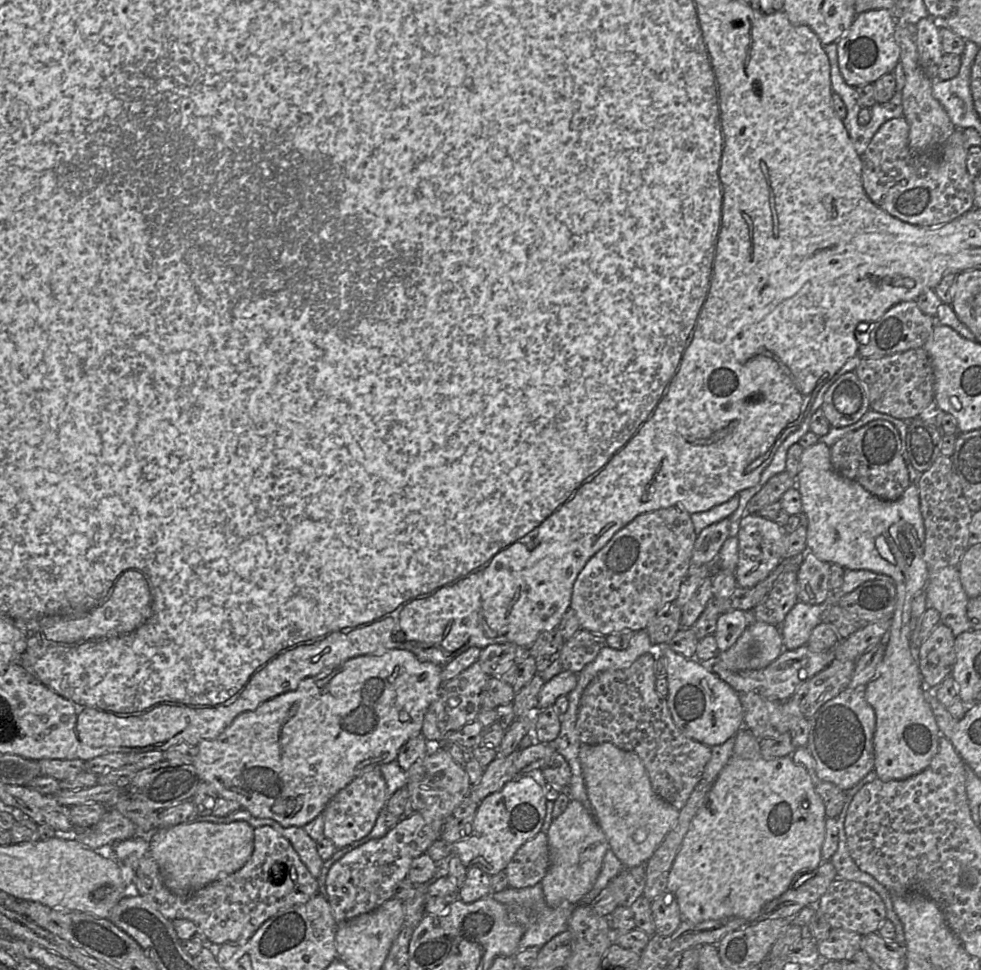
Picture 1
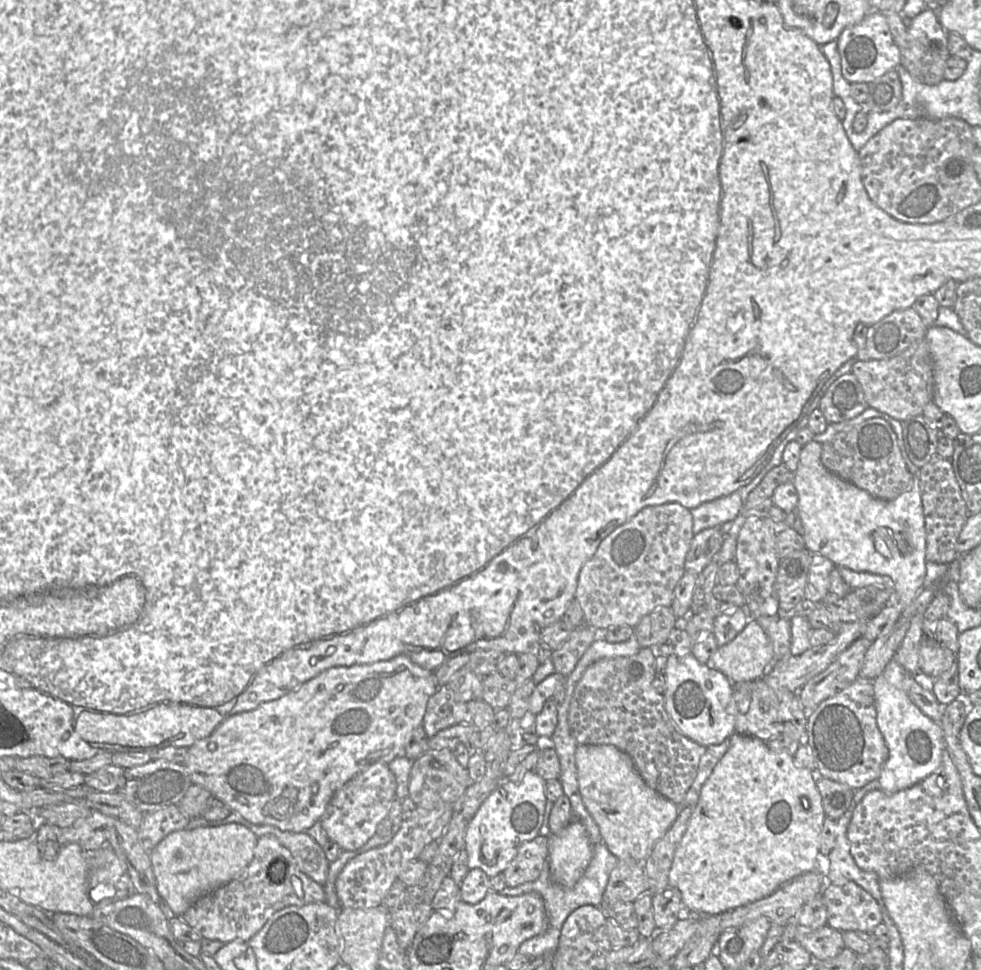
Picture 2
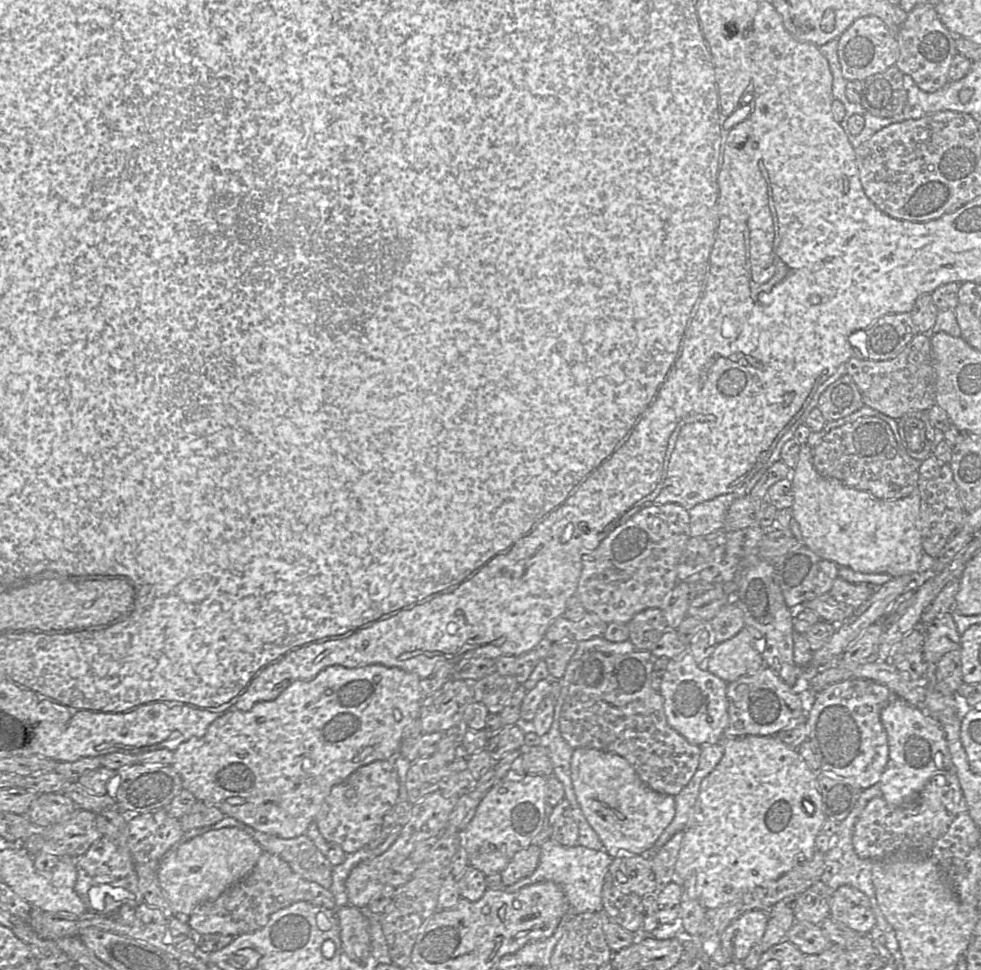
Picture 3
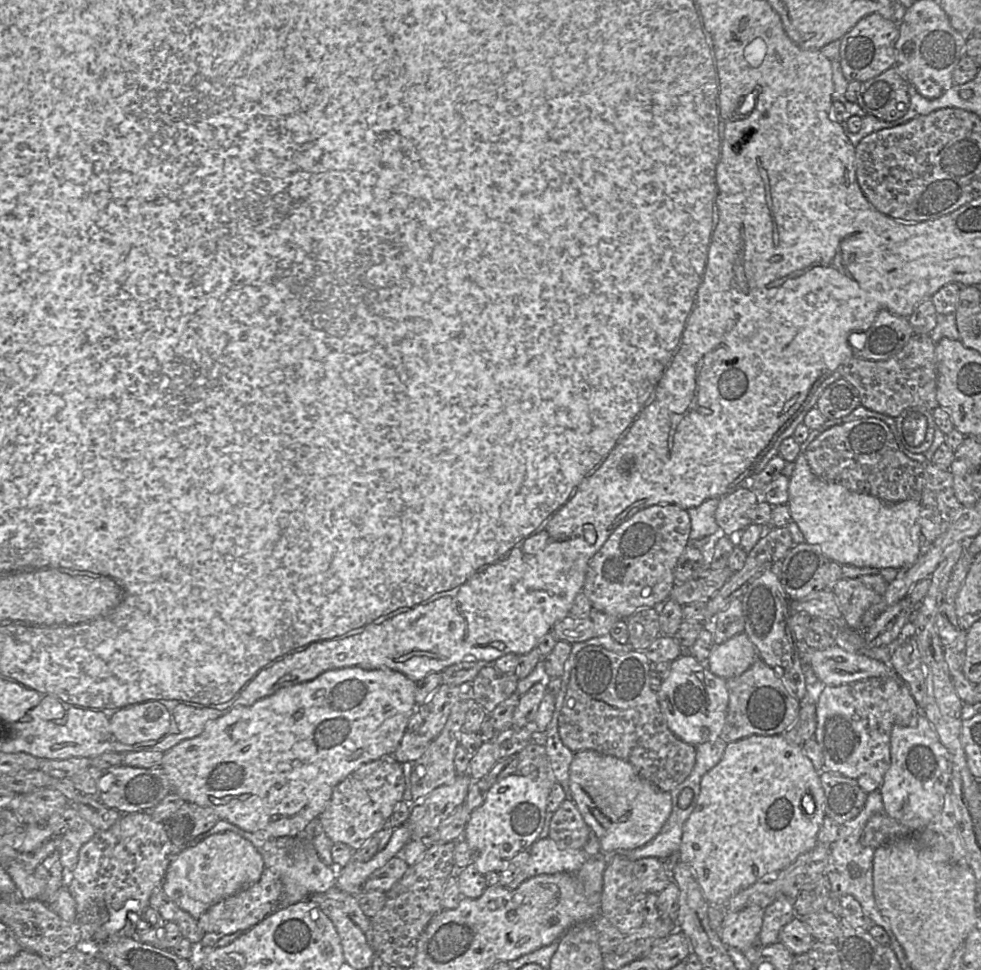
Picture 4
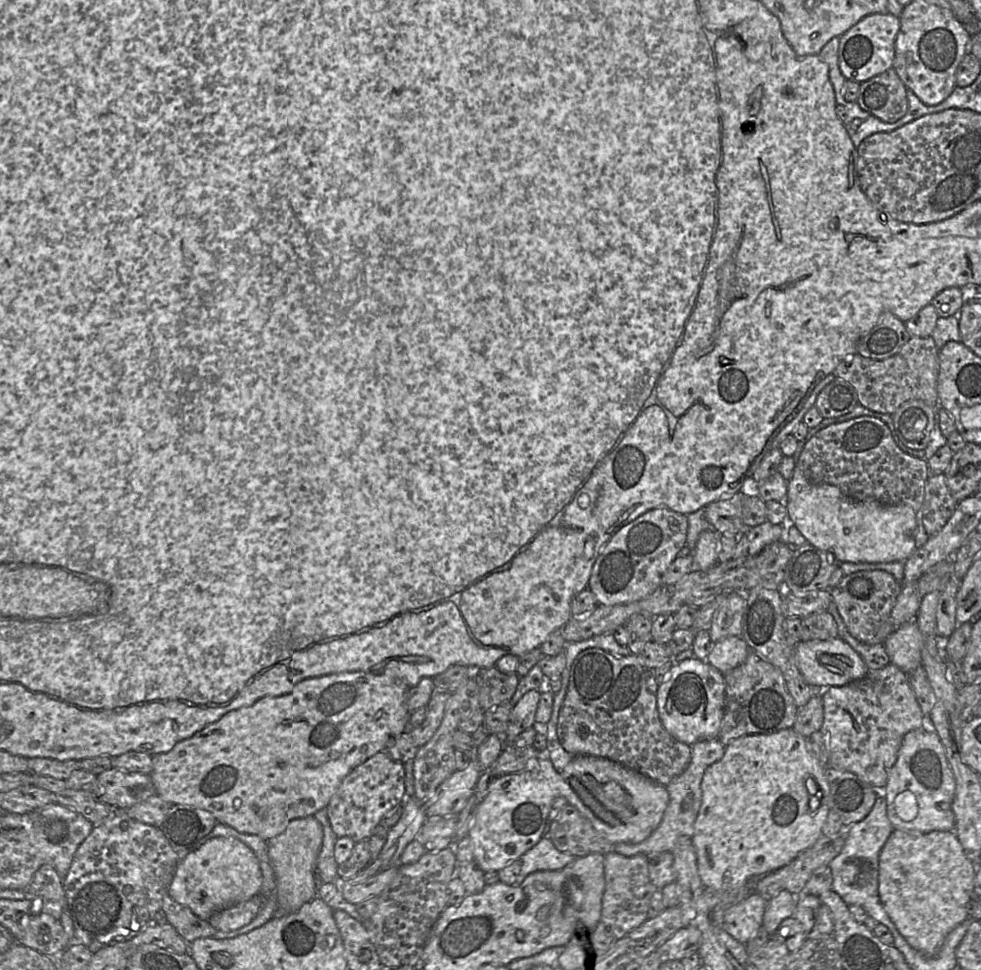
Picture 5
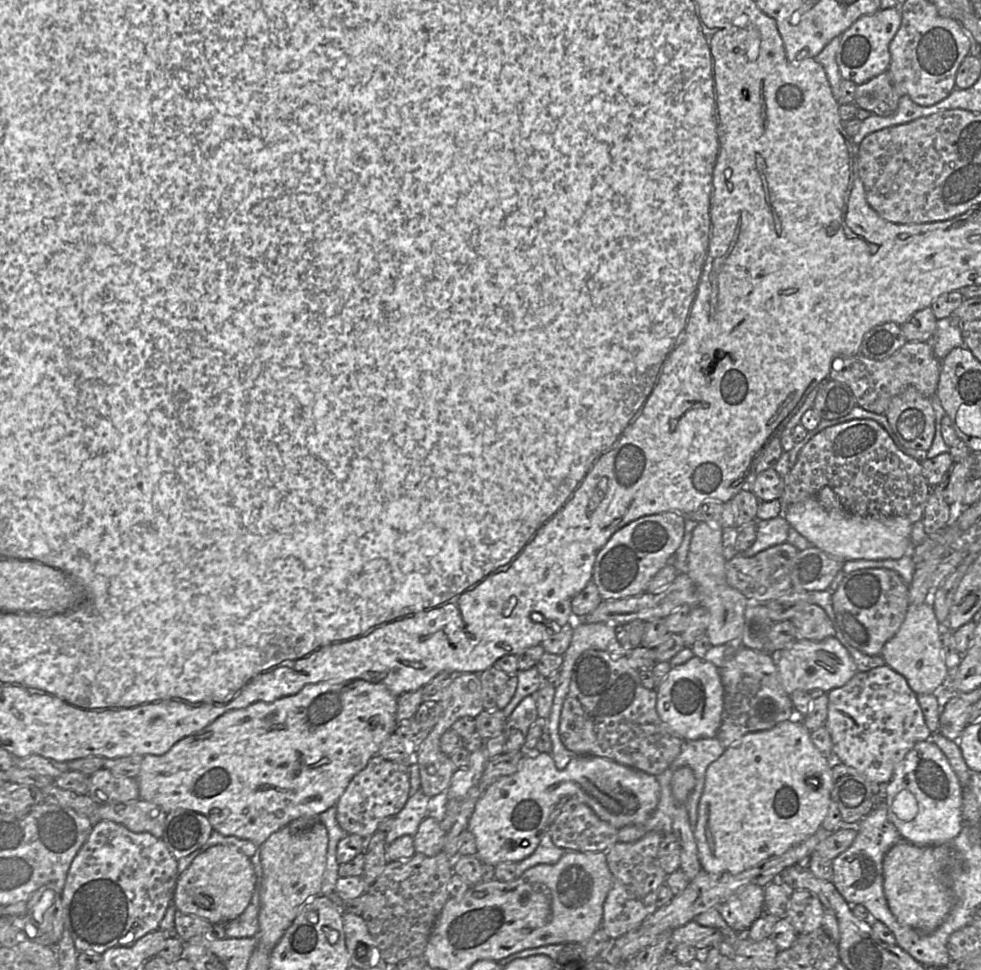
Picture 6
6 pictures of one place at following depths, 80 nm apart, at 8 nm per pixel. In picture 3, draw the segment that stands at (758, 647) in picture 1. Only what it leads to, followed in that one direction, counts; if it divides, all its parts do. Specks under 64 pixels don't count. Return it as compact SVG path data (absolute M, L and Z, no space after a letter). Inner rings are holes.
M745 626L731 639L717 644L712 655L699 667L730 683L767 666L756 648L755 638Z

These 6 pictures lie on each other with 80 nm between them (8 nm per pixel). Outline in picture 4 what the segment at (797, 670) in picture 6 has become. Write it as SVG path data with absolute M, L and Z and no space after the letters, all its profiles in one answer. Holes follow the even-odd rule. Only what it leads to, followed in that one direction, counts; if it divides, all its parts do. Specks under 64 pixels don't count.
M797 642L800 664L808 662L815 675L825 685L840 686L872 677L896 675L889 664L851 652L833 644L826 649L816 650Z

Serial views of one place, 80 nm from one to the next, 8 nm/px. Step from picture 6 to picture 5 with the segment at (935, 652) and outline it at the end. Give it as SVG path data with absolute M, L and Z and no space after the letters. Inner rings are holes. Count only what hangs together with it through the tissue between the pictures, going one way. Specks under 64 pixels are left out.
M915 620L896 629L883 644L890 663L906 674L922 665L923 637Z

